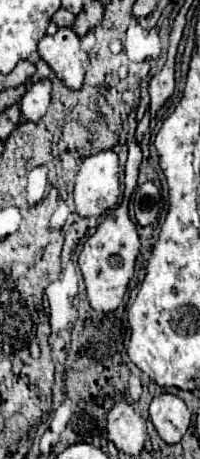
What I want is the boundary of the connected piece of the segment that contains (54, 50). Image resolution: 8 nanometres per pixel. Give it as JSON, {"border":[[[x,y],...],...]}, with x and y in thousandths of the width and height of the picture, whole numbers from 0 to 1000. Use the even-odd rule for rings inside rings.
{"border":[[[290,61],[290,70],[270,78],[220,78],[190,92],[190,118],[340,192],[390,196],[410,187],[420,157],[430,157],[430,144],[440,144],[440,118],[410,109],[400,83],[380,78],[380,70],[360,61]]]}

